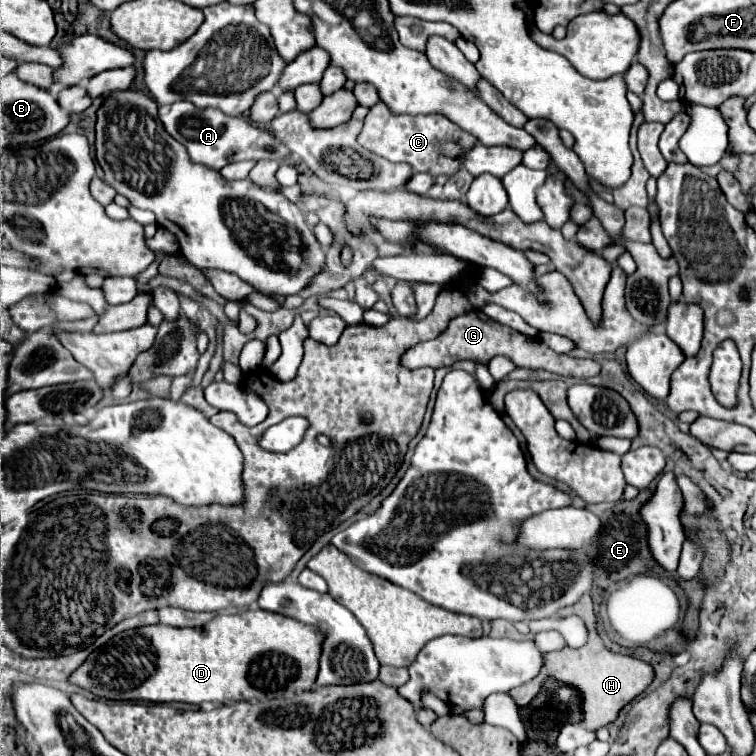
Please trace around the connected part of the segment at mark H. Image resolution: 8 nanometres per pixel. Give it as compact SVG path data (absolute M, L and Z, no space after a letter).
M583 595L575 605L565 607L565 609L555 613L555 617L569 617L569 615L579 615L585 621L585 627L587 627L587 633L589 633L587 643L583 647L579 647L579 649L573 649L573 647L565 645L559 651L545 653L545 663L543 663L539 675L535 679L531 679L529 683L509 691L509 695L513 697L517 707L525 707L537 695L537 691L541 689L541 681L545 677L553 677L561 685L575 687L581 693L583 723L585 723L587 729L597 731L597 729L609 725L611 721L615 721L619 711L629 701L633 701L637 695L641 695L647 689L647 685L653 681L653 669L651 669L651 665L647 665L647 663L643 663L643 661L639 661L635 657L615 655L615 653L609 653L603 647L603 643L601 643L601 639L599 639L599 635L595 631L595 613L593 613L593 605L591 605L589 595Z

